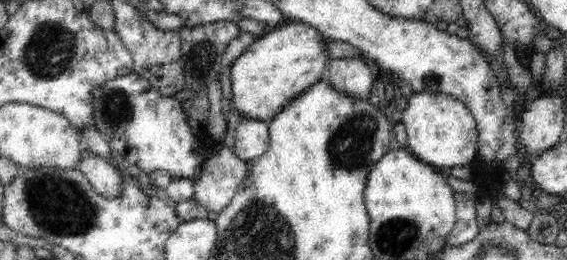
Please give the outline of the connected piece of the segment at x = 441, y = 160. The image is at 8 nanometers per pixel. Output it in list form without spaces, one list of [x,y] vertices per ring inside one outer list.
[[[414,92],[403,109],[397,117],[406,127],[407,149],[418,160],[440,171],[473,163],[478,151],[478,132],[476,119],[466,103],[443,93]]]

